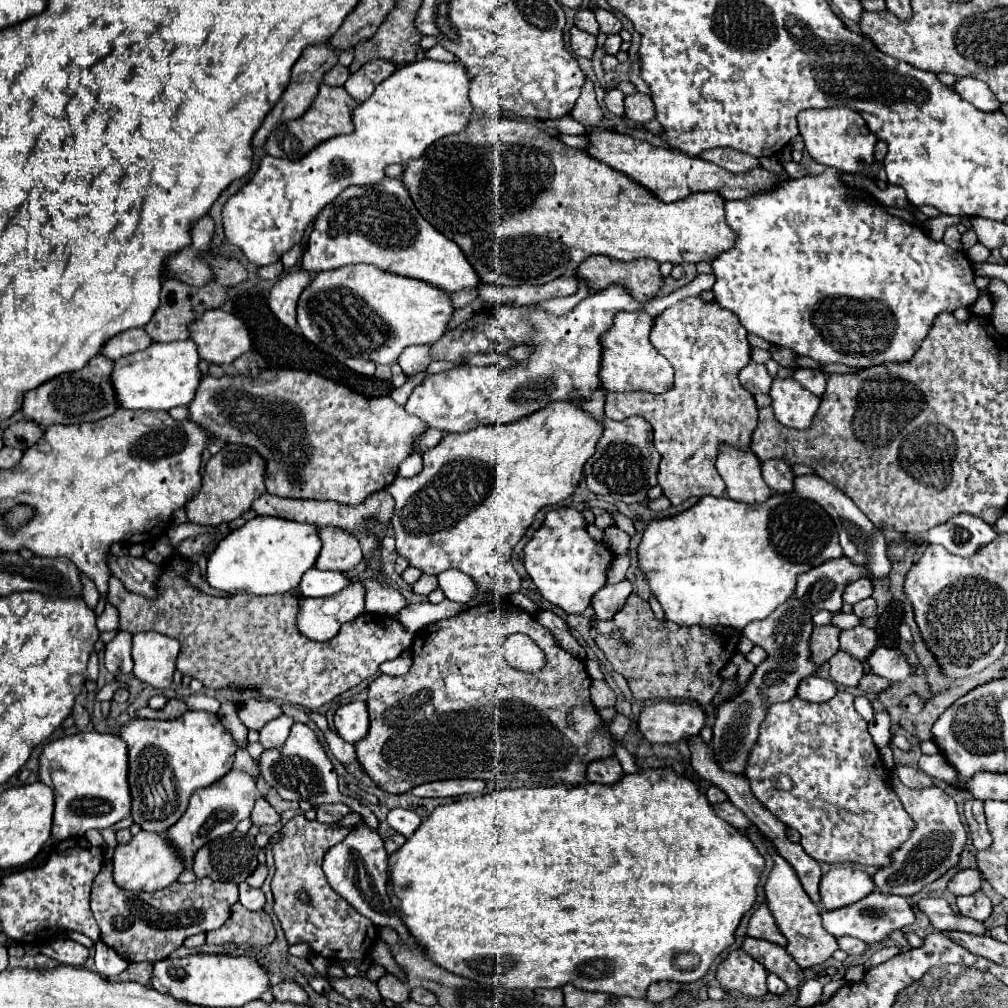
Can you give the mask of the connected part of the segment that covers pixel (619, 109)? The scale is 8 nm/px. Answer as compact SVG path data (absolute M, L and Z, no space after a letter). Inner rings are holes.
M618 89L608 91L606 97L604 97L604 103L606 103L610 113L614 113L614 115L622 115L624 113L624 93L622 91L618 91Z

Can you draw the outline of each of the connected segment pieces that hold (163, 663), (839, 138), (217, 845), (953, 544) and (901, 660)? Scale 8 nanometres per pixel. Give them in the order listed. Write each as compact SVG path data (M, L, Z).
M154 631L136 633L132 639L132 659L134 675L152 687L170 687L172 675L176 671L176 657L180 653L180 643L168 635Z
M830 107L830 109L806 109L798 115L800 135L804 137L806 151L814 161L826 167L836 167L846 173L862 173L874 163L876 135L868 131L862 115L848 107Z
M232 831L204 845L194 857L192 871L196 877L242 883L258 867L258 851L252 835Z
M954 515L944 521L940 527L932 527L926 533L928 543L944 545L954 555L972 555L978 547L990 543L998 533L992 525L984 523L984 519L976 515Z
M878 647L868 657L868 663L872 665L874 675L886 677L892 683L900 683L912 675L912 665L898 647Z

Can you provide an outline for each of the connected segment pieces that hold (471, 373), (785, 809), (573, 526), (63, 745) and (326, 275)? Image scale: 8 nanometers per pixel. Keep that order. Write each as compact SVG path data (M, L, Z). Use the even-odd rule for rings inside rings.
M610 285L584 301L580 301L570 315L554 317L546 313L532 313L530 319L536 323L536 337L530 345L536 349L524 367L498 369L490 367L454 367L428 375L420 385L416 385L404 405L410 415L420 417L428 427L446 433L464 433L478 425L512 423L520 417L546 407L554 401L580 403L580 397L588 399L590 391L600 387L600 335L612 327L614 315L618 311L640 311L642 305L620 285ZM534 379L534 381L524 381ZM488 391L492 397L488 397Z
M840 689L836 697L826 703L810 703L794 697L786 703L772 705L760 725L760 737L750 753L746 779L750 781L754 797L786 827L792 827L802 835L800 845L818 863L856 863L880 869L890 863L890 853L908 839L914 821L886 785L890 771L884 767L878 747L866 729L868 723L856 713L852 699L854 695L850 691Z
M570 507L552 509L524 548L523 563L540 595L566 613L582 613L592 595L606 583L606 567L612 563L612 553L606 545L596 543L588 531L580 511Z
M88 731L68 735L58 741L44 745L40 753L40 781L54 789L54 825L52 835L58 839L84 835L88 829L106 829L124 819L130 813L130 791L128 791L128 751L126 743L118 735Z
M368 263L316 273L298 301L298 327L308 341L326 353L336 355L338 359L358 357L374 361L376 365L394 363L398 355L410 345L434 345L446 333L452 315L454 305L450 293L420 279L408 279L404 275L378 271L378 267Z

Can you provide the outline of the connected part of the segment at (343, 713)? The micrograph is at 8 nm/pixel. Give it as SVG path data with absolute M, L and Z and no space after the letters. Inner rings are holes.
M352 701L342 705L334 715L334 727L338 735L348 741L356 743L366 737L368 733L368 709L364 701Z

